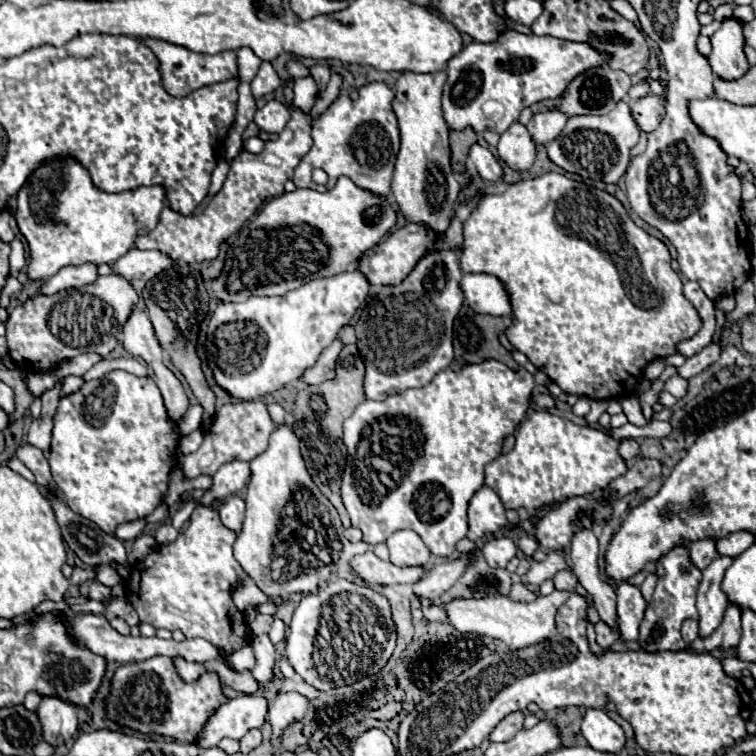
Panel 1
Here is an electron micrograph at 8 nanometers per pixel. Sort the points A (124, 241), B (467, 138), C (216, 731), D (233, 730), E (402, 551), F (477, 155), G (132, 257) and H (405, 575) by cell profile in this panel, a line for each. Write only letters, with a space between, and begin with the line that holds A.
A
B
C D
E
F
G
H

